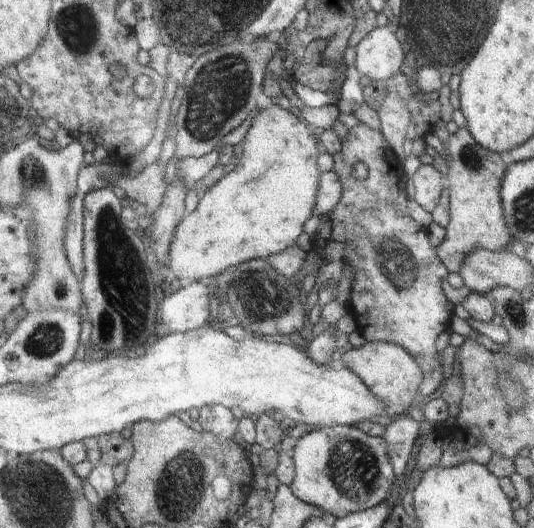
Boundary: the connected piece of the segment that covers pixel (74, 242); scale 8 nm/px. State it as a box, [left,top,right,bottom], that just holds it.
[65,193,87,281]

